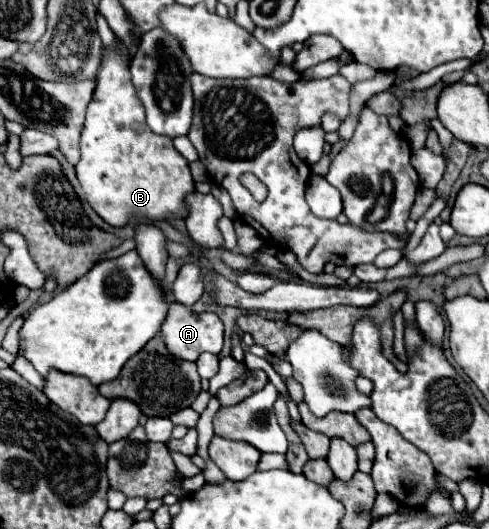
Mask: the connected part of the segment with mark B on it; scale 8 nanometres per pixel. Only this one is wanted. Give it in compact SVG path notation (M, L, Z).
M117 38L117 50L105 48L103 50L103 62L97 72L97 88L93 94L93 100L87 108L87 120L81 134L81 158L75 166L77 180L83 188L83 200L89 202L89 206L113 228L123 228L129 224L131 218L141 218L143 222L163 222L171 218L187 218L187 204L185 196L195 192L195 182L191 178L189 162L175 150L173 140L167 136L153 134L151 128L147 128L143 104L139 104L139 98L135 96L135 88L131 88L131 76L127 72L129 68L129 50L125 44Z

